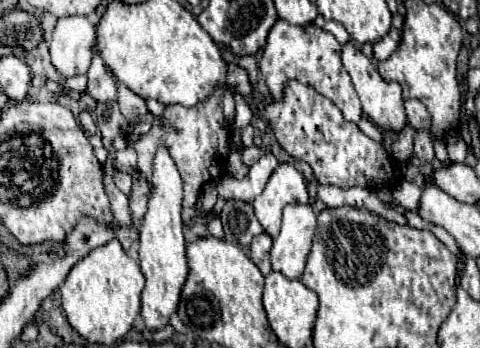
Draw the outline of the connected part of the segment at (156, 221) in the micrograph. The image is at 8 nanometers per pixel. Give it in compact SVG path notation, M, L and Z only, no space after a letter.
M160 148L154 156L152 174L152 198L148 202L148 212L142 218L140 232L140 266L146 276L146 286L142 290L142 310L140 316L150 332L164 328L170 316L178 310L180 292L188 276L186 264L186 242L182 234L182 178L176 164L168 156L166 148Z

